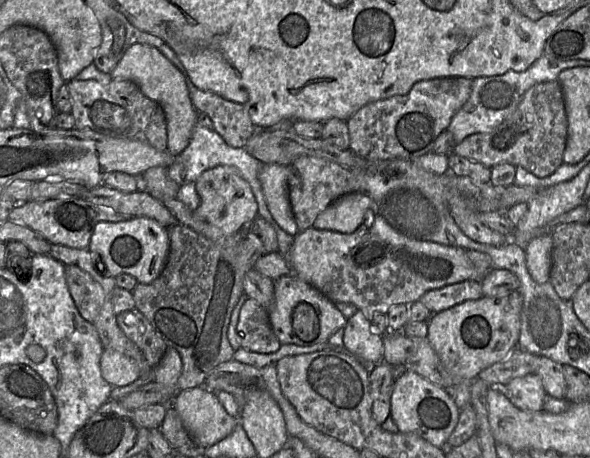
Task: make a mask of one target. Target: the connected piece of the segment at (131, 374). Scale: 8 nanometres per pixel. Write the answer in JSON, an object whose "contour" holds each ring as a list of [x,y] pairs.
{"contour":[[[104,349],[100,359],[102,377],[114,387],[127,386],[139,377],[137,364],[126,355],[112,349]]]}

